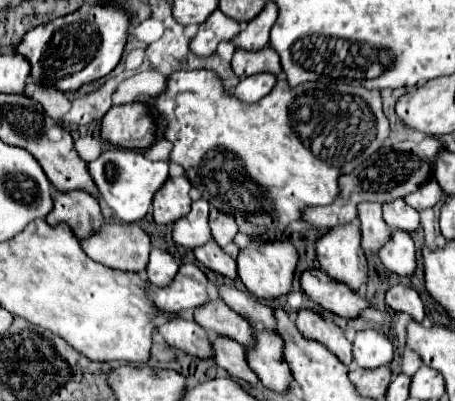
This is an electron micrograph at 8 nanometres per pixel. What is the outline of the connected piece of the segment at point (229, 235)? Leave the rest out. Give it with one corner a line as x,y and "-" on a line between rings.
210,209
210,231
214,241
220,247
226,247
238,233
238,225
234,217
226,217
226,213
218,213
218,209

